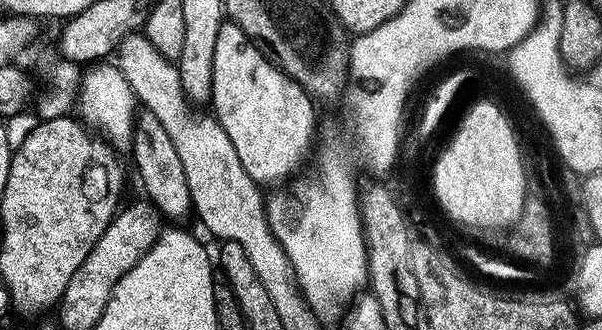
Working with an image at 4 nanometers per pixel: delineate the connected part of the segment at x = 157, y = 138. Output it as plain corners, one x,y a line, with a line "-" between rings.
146,110
137,115
130,150
132,155
134,154
134,162
144,190
151,200
149,203
151,205
156,204
155,209
158,212
160,210
172,220
180,220
188,214
190,216
193,211
193,204
184,166
182,166
180,156
176,153
176,148
168,137
166,129
162,127
162,123
156,119
156,116
152,116
150,111

